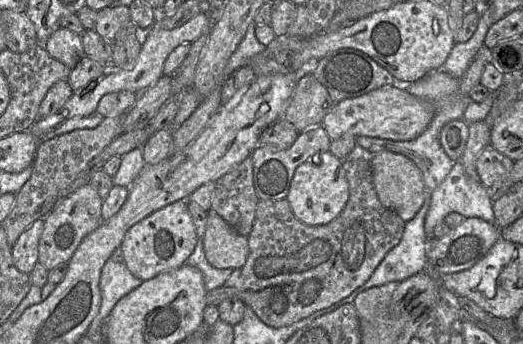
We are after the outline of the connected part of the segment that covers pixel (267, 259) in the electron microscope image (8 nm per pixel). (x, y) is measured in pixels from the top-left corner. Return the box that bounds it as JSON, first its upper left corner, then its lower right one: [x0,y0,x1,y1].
[206,159,405,328]

